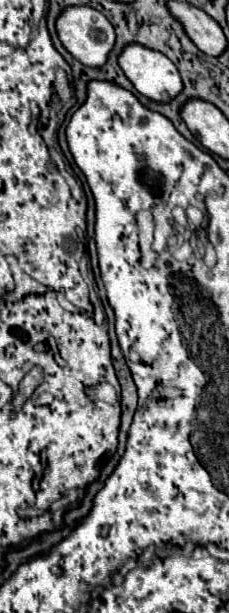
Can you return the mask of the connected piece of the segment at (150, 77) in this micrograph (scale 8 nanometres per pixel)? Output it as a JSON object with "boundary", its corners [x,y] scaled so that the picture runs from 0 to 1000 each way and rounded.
{"boundary":[[[572,72],[520,91],[520,108],[590,147],[668,166],[747,166],[799,147],[782,114],[721,88],[686,82]]]}

